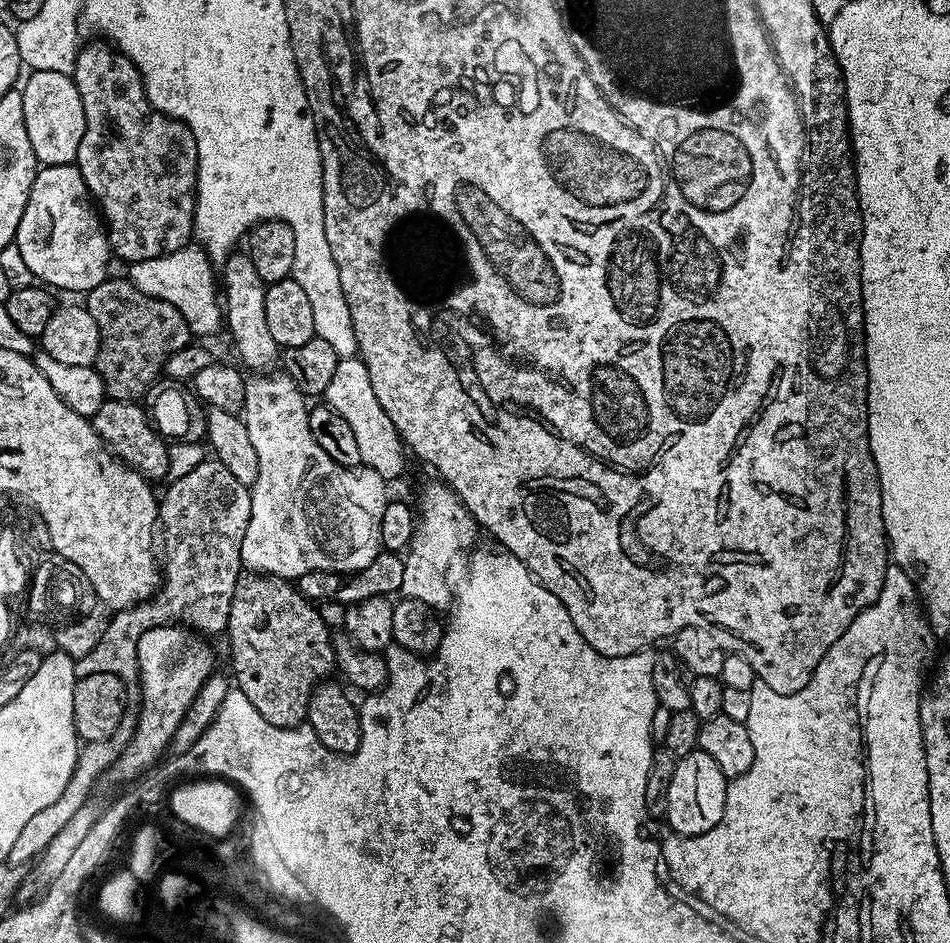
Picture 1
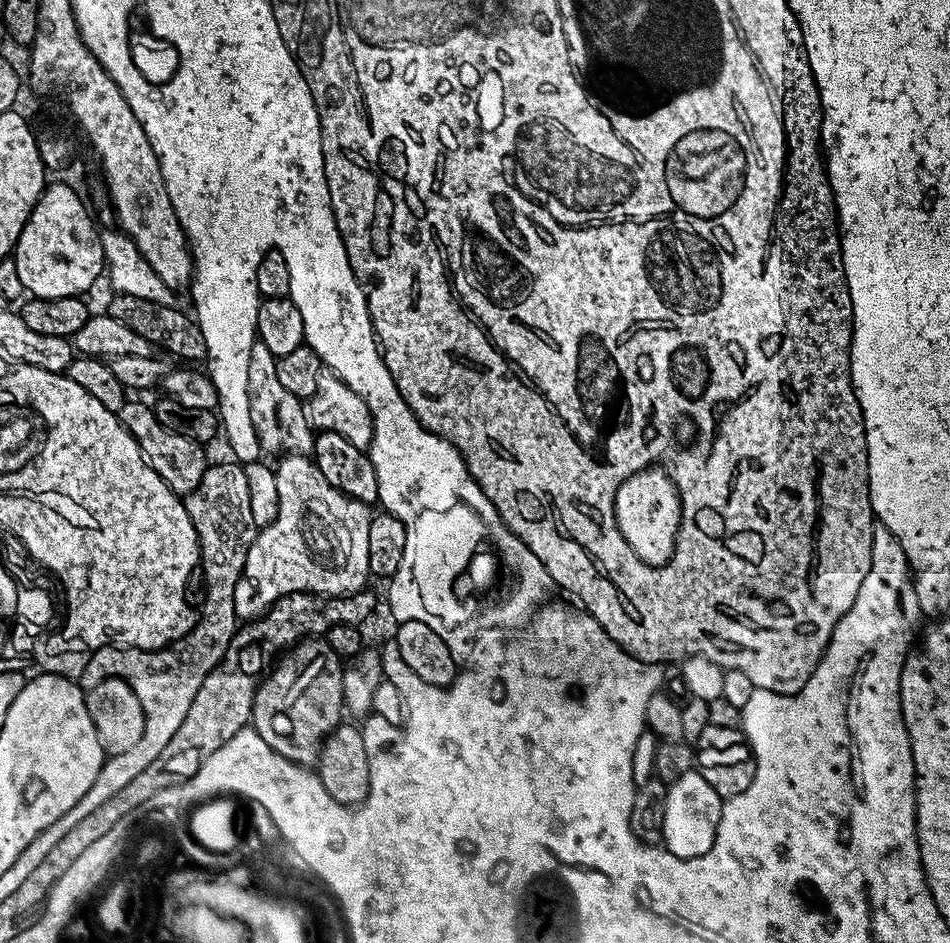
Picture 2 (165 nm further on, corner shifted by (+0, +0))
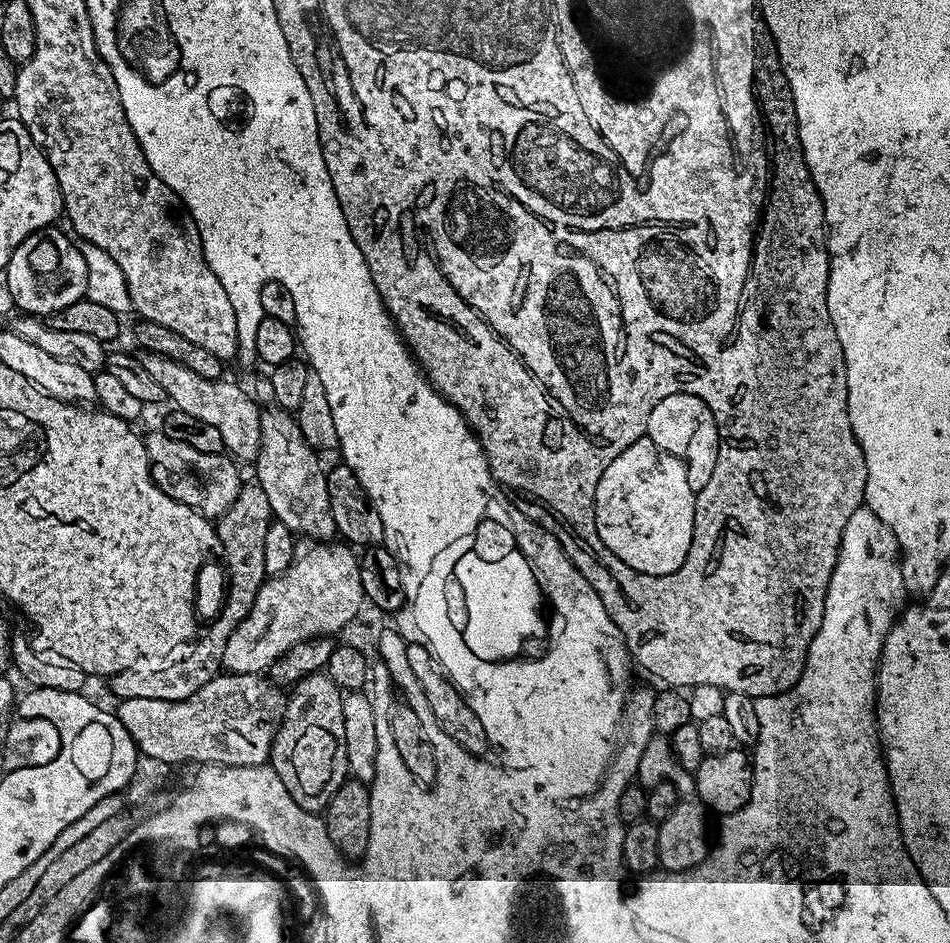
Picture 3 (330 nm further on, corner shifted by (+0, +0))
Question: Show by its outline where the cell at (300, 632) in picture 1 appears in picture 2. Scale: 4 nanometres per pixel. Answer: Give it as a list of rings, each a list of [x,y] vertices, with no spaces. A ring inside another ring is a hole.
[[[324,638],[299,642],[293,643],[272,673],[257,683],[250,724],[270,750],[295,764],[312,766],[319,761],[325,738],[342,723],[346,712],[342,694],[344,664]]]

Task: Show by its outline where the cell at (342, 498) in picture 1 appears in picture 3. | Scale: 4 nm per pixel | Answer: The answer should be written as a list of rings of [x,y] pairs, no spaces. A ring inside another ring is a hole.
[[[308,542],[297,551],[296,559],[284,571],[282,576],[265,579],[258,590],[258,598],[254,598],[254,606],[240,625],[230,634],[230,642],[226,646],[224,668],[228,672],[267,673],[267,668],[287,657],[292,649],[309,640],[328,638],[331,632],[340,634],[355,614],[361,603],[365,601],[360,577],[360,561],[357,553],[344,542]]]

